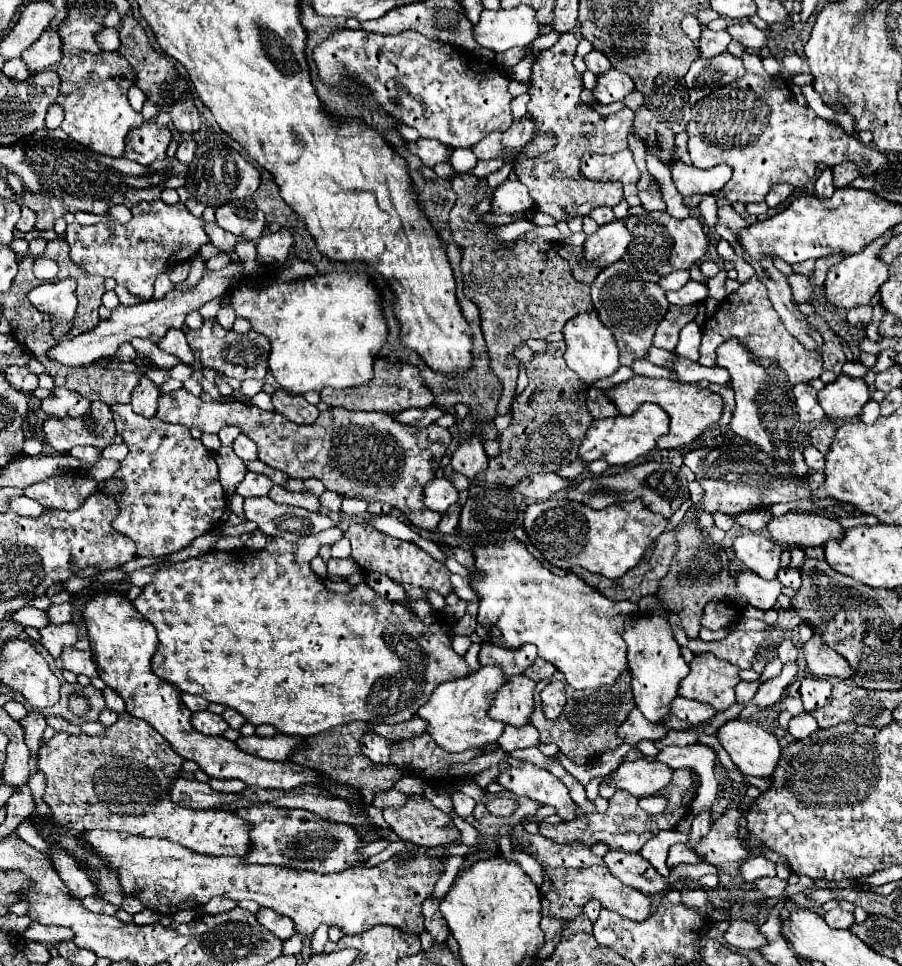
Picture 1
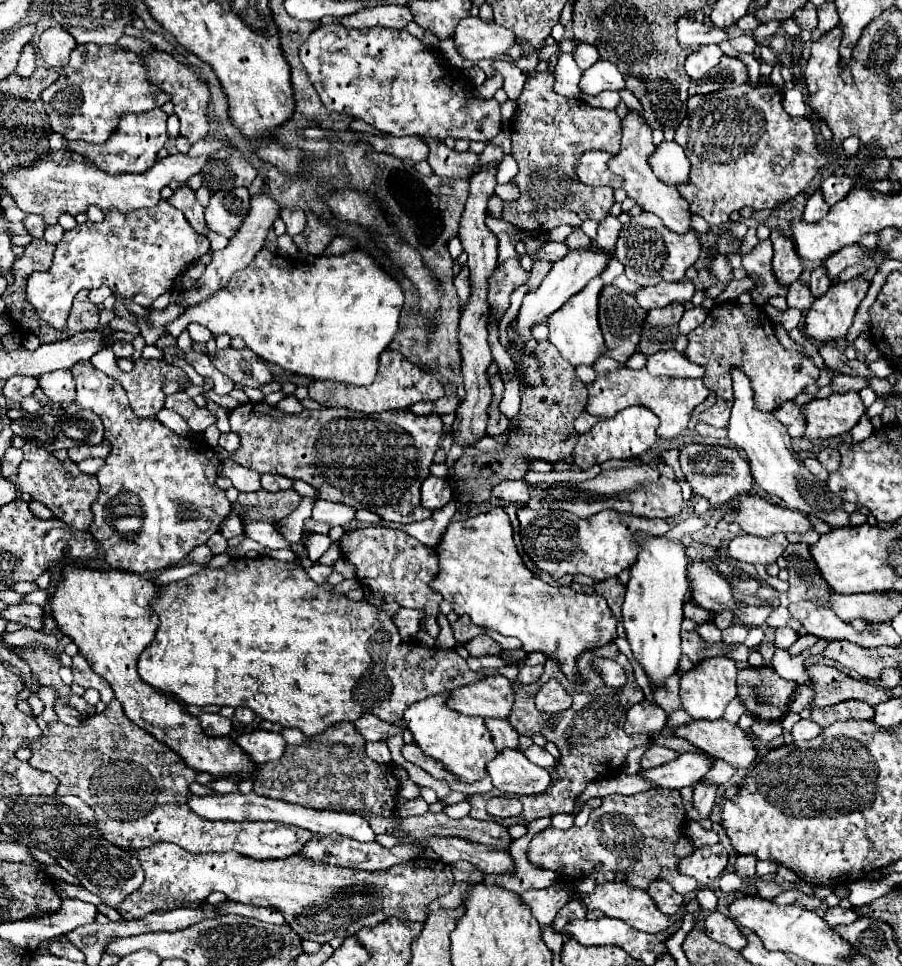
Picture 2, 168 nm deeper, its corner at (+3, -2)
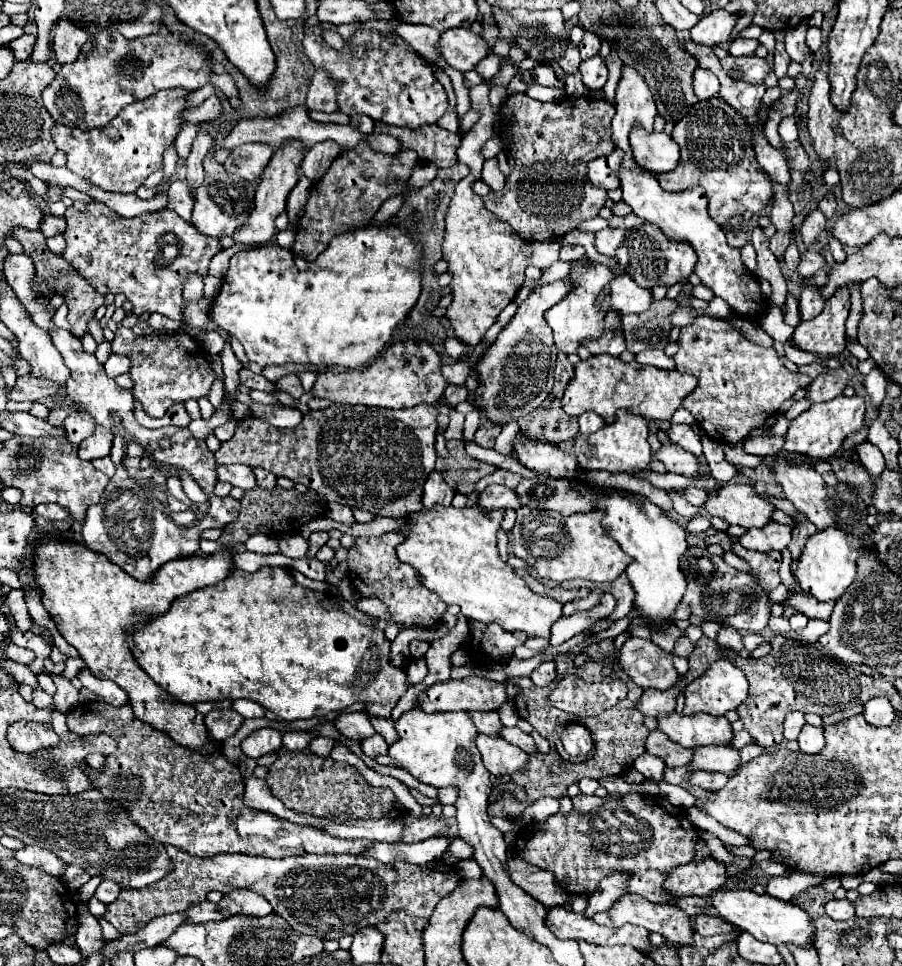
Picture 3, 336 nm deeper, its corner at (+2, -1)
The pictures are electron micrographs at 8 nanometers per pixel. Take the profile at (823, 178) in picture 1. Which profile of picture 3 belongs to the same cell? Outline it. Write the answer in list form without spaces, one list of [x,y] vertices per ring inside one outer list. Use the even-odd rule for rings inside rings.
[[[819,208],[811,210],[811,212],[807,214],[807,218],[805,218],[803,226],[801,226],[803,242],[805,242],[805,244],[815,242],[815,240],[817,240],[817,236],[825,230],[825,226],[827,226],[827,218],[823,216],[823,212],[821,212]]]

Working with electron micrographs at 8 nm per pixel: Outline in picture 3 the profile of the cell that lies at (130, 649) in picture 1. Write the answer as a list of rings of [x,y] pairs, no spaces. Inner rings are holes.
[[[43,538],[43,544],[35,550],[35,580],[43,590],[43,606],[51,614],[63,638],[77,648],[87,668],[97,678],[109,678],[121,686],[129,696],[133,714],[165,732],[173,742],[195,752],[215,754],[221,746],[211,740],[203,716],[187,704],[177,702],[173,696],[163,694],[155,682],[135,664],[131,656],[131,638],[139,624],[151,622],[155,616],[165,614],[177,596],[189,594],[203,586],[217,584],[233,568],[231,552],[217,552],[213,556],[191,556],[173,560],[161,566],[153,578],[137,580],[127,576],[119,566],[111,564],[105,556],[91,552],[77,544],[65,544],[61,540]]]

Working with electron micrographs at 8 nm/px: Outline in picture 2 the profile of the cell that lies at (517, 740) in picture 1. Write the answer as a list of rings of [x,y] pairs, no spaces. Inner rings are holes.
[[[486,719],[486,727],[492,735],[494,747],[502,749],[518,749],[518,731],[504,719]]]

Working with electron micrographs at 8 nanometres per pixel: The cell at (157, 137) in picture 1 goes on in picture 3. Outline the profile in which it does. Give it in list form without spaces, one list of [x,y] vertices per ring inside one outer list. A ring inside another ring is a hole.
[[[183,90],[157,92],[143,102],[123,108],[107,128],[97,128],[95,132],[79,132],[55,124],[51,128],[53,142],[67,154],[67,168],[71,172],[111,192],[135,192],[151,172],[163,166],[163,152],[175,140],[181,126],[179,116],[185,108],[185,96],[187,92]]]

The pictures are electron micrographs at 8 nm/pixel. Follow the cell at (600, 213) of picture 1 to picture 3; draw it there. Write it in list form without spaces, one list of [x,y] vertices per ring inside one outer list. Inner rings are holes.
[[[603,228],[603,230],[595,232],[595,248],[601,254],[615,256],[615,250],[623,244],[623,238],[625,238],[625,230],[619,230],[619,228]]]

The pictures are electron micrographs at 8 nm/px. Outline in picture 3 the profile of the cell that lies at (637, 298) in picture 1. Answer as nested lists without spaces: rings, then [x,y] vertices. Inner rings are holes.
[[[609,310],[603,324],[603,336],[599,340],[591,340],[591,344],[583,344],[591,354],[611,354],[613,358],[619,358],[619,354],[625,350],[625,338],[623,338],[623,326],[621,326],[621,314],[615,310]]]

